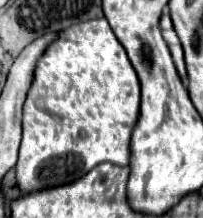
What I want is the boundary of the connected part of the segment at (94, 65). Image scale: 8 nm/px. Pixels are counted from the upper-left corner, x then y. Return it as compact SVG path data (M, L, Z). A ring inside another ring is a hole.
M97 18L97 20L87 20L87 22L79 22L69 26L67 30L61 30L57 34L57 38L45 48L45 54L41 54L41 58L37 60L35 72L33 72L33 84L29 88L25 106L23 106L23 140L21 140L21 148L19 148L19 160L17 160L17 186L23 194L29 192L37 192L37 190L45 190L45 188L55 188L55 186L63 186L69 184L77 178L81 178L83 174L87 174L91 168L95 168L101 162L113 162L119 166L127 166L129 164L129 138L131 138L131 130L135 126L139 118L139 80L137 74L127 58L125 48L121 46L121 42L117 40L117 36L113 34L109 22L105 18Z

